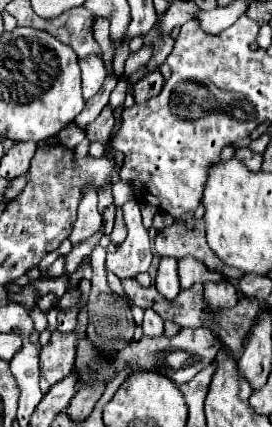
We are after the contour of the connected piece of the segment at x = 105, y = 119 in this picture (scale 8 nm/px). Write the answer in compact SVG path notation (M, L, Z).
M110 104L102 110L102 114L90 122L90 126L86 126L86 136L90 136L90 142L102 142L106 144L108 142L108 136L110 136L110 130L112 130L112 124L114 124L114 118L112 118L112 108Z

